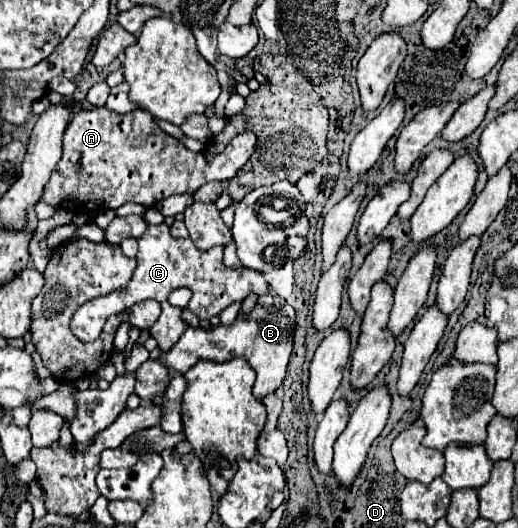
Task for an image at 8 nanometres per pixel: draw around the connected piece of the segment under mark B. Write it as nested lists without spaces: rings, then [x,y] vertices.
[[[257,304],[251,312],[251,318],[245,320],[243,314],[239,312],[237,320],[231,326],[219,324],[219,326],[213,326],[211,330],[189,328],[189,332],[185,332],[169,352],[161,352],[159,362],[171,370],[185,374],[199,358],[225,362],[225,360],[243,356],[257,374],[253,396],[257,400],[263,400],[267,394],[273,394],[285,380],[287,364],[293,350],[293,332],[295,332],[295,310],[291,306],[263,308]]]

